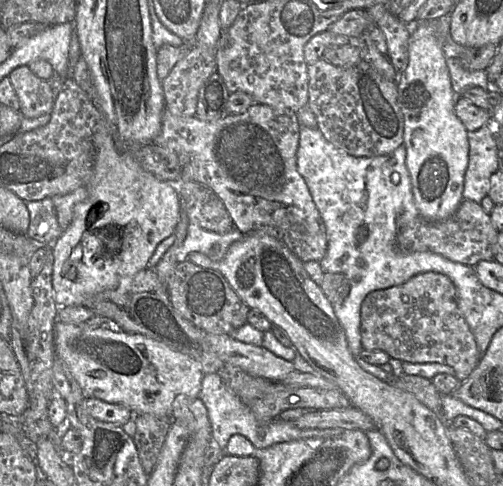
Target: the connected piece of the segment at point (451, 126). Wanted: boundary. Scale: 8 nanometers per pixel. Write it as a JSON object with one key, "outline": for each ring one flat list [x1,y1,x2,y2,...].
{"outline":[[415,24,408,54,408,65,397,79,398,104,404,119,406,166,420,216,442,221,450,217,463,200,464,175,469,161,468,131,455,114,458,96,451,85,443,41,432,25]]}

